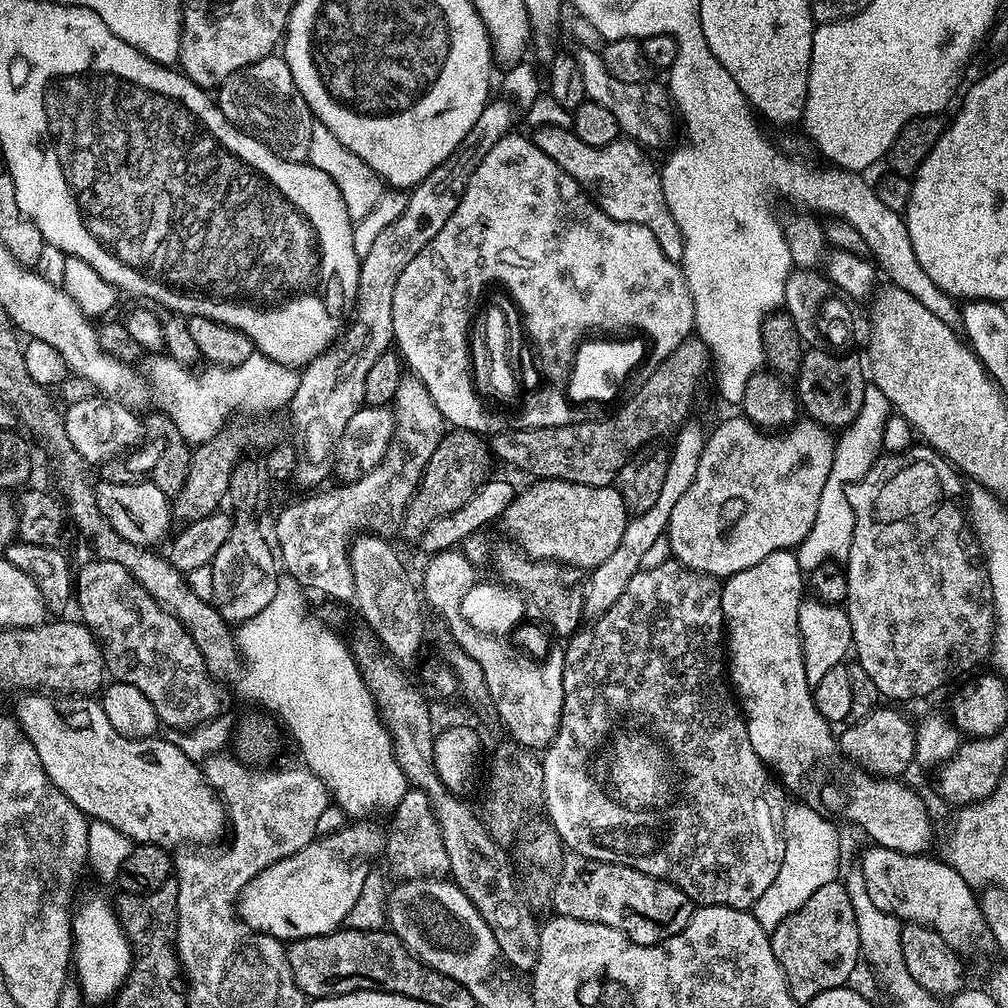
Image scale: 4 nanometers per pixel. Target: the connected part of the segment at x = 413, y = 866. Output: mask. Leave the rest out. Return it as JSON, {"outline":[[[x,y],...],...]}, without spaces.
{"outline":[[[409,787],[391,816],[392,822],[386,826],[386,861],[389,866],[409,882],[447,877],[450,858],[446,858],[446,846],[442,843],[442,830],[432,809],[432,799],[421,788]]]}

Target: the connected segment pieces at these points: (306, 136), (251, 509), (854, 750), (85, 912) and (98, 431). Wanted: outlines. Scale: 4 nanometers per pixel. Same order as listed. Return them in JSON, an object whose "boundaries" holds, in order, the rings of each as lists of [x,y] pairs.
{"boundaries":[[[[273,54],[262,58],[258,62],[254,62],[250,66],[246,66],[242,70],[238,70],[234,74],[230,74],[230,78],[226,78],[218,89],[218,103],[220,105],[220,114],[223,119],[227,120],[233,128],[241,128],[246,136],[254,137],[260,144],[265,144],[268,150],[276,155],[278,160],[288,160],[293,166],[300,166],[307,161],[308,151],[310,150],[310,138],[312,137],[312,126],[314,117],[310,106],[306,102],[306,98],[302,98],[302,94],[298,90],[298,86],[294,86],[294,74],[290,74],[290,66],[284,61],[283,55]]],[[[243,463],[230,478],[228,496],[240,503],[240,509],[234,512],[236,519],[233,521],[230,538],[222,542],[222,550],[214,554],[210,565],[211,603],[215,604],[218,614],[230,626],[244,624],[254,618],[254,614],[266,610],[266,606],[274,602],[274,594],[282,587],[282,561],[276,542],[276,516],[266,516],[260,512],[264,504],[264,484],[266,485],[266,476],[259,463]]],[[[877,706],[860,720],[852,720],[839,733],[840,751],[866,772],[881,778],[900,778],[908,767],[913,767],[916,729],[913,722],[892,708]]],[[[88,900],[72,912],[72,959],[78,991],[89,1005],[111,1001],[132,970],[132,947],[124,936],[120,917],[104,900]]],[[[99,394],[86,398],[86,402],[74,402],[63,409],[66,434],[78,454],[89,466],[104,464],[124,451],[135,449],[144,439],[145,425],[135,416],[133,409],[120,401]]]]}

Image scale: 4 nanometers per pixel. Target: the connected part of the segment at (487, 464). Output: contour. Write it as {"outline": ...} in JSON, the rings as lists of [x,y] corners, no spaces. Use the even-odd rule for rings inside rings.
{"outline":[[[452,428],[441,436],[438,446],[434,446],[434,454],[430,454],[430,462],[426,462],[422,478],[414,490],[408,505],[404,510],[404,517],[400,522],[398,536],[404,540],[423,541],[426,530],[434,522],[451,516],[489,479],[488,472],[494,465],[494,457],[490,451],[490,444],[481,433]]]}

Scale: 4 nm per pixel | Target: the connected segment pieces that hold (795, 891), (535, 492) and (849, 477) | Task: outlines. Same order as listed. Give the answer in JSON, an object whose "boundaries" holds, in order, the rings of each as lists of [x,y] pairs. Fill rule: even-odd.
{"boundaries":[[[[792,802],[785,807],[784,853],[782,866],[778,866],[778,878],[770,882],[770,886],[762,893],[762,898],[758,898],[758,902],[754,902],[750,909],[752,917],[756,919],[758,926],[762,926],[762,930],[770,934],[782,921],[790,918],[790,914],[794,914],[794,910],[798,910],[798,906],[802,906],[802,902],[806,902],[806,898],[810,898],[810,894],[818,890],[818,886],[826,886],[837,879],[836,871],[840,868],[840,836],[831,823],[835,824],[829,817],[821,815],[805,804]]],[[[537,479],[525,492],[517,491],[503,514],[502,524],[518,541],[524,555],[591,570],[617,549],[629,519],[622,494],[614,486],[595,488],[565,480]]],[[[865,383],[862,410],[858,410],[854,422],[850,422],[835,437],[834,462],[830,466],[830,474],[826,474],[826,486],[822,486],[822,498],[818,498],[818,512],[814,514],[810,534],[806,534],[806,538],[795,549],[801,568],[811,570],[824,560],[847,561],[854,534],[854,510],[848,501],[848,488],[861,480],[866,470],[870,470],[872,463],[882,455],[884,422],[889,415],[890,405],[882,390],[878,390],[876,384]]]]}

